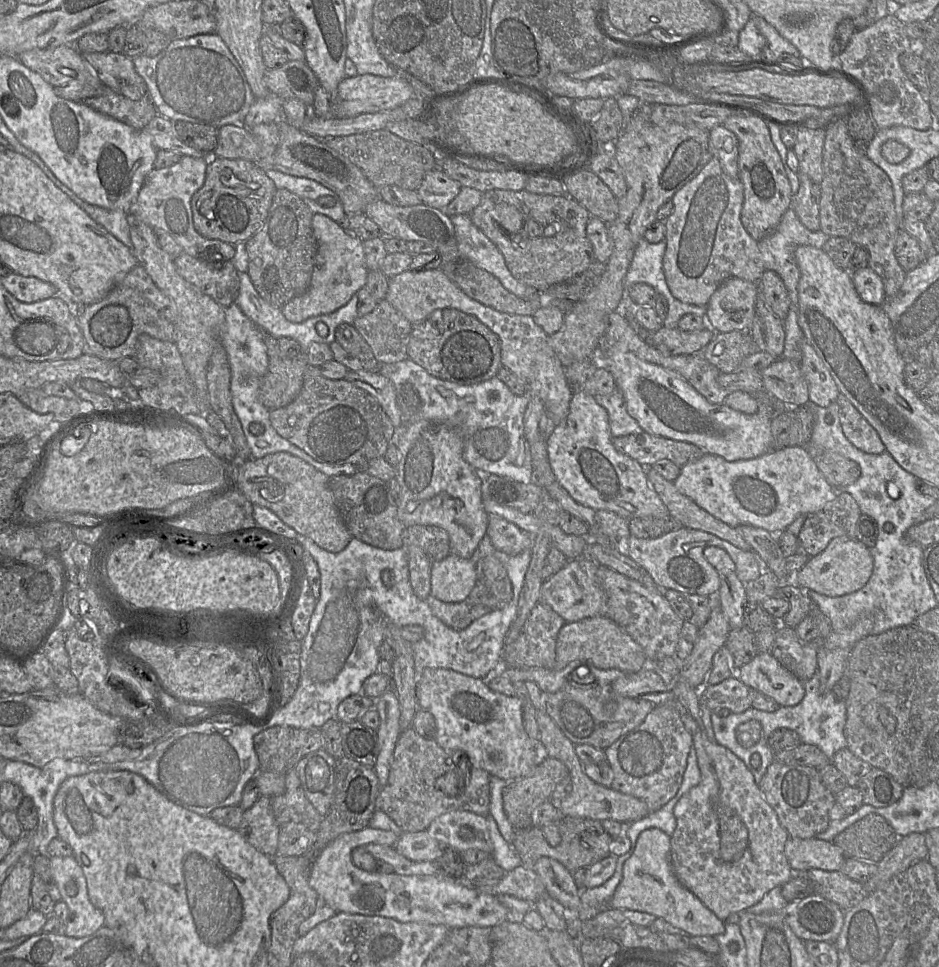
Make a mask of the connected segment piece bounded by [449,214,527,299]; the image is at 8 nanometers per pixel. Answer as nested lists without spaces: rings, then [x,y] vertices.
[[[469,214],[449,216],[455,230],[458,253],[496,277],[503,287],[519,298],[527,298],[527,286],[516,280],[498,248],[472,223]]]

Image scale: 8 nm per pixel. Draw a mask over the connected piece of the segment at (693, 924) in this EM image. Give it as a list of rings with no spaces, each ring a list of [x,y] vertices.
[[[658,828],[640,833],[632,855],[623,865],[622,879],[606,909],[627,909],[662,918],[692,936],[716,936],[725,932],[724,921],[709,910],[677,879],[671,861],[671,836]]]

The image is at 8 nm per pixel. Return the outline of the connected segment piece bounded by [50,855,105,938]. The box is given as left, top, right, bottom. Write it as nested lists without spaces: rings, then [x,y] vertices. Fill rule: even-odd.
[[[73,855],[51,857],[50,864],[61,898],[68,907],[65,935],[82,938],[93,934],[104,925],[105,917],[89,899],[82,868]]]

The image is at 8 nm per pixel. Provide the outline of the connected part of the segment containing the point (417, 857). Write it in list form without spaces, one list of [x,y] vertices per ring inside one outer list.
[[[427,829],[404,832],[394,847],[399,854],[415,862],[434,862],[443,852],[442,845],[431,837]]]

